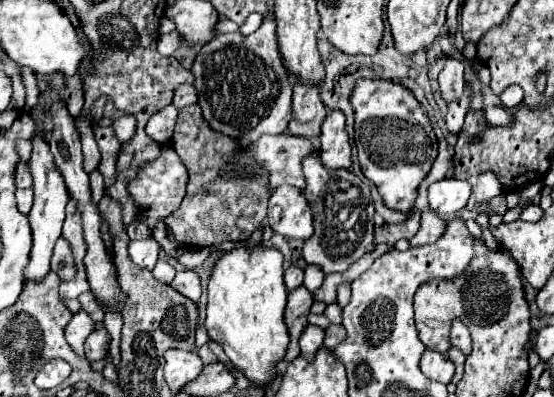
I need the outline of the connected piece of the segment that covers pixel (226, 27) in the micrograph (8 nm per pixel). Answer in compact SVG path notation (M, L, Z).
M219 17L219 21L217 21L217 25L215 25L215 29L213 29L213 35L221 35L221 33L231 33L231 31L237 31L239 27L231 21L231 19L227 19L227 17Z

